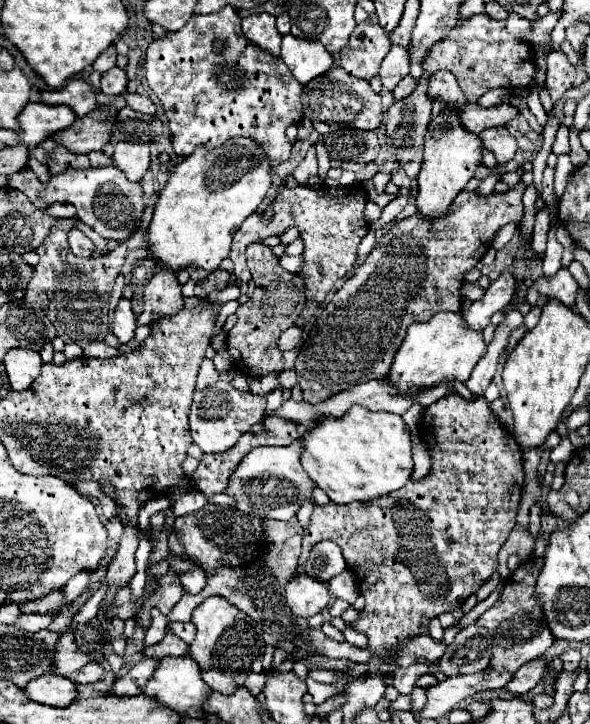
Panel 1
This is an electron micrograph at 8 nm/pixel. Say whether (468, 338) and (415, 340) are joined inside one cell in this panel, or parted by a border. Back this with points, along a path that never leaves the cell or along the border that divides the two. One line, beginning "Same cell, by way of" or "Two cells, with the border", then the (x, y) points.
Same cell, by way of (446, 352)

